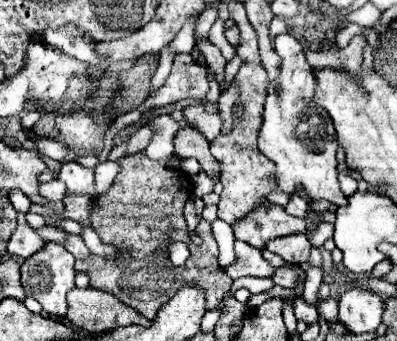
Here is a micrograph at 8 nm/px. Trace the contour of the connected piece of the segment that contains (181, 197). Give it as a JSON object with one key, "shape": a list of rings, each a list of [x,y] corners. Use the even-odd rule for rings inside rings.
{"shape":[[[126,155],[116,163],[120,171],[112,187],[94,199],[92,227],[102,241],[118,247],[120,255],[116,259],[88,255],[84,261],[76,261],[76,271],[90,275],[90,287],[112,293],[150,321],[156,319],[158,309],[184,285],[202,287],[206,293],[206,309],[214,309],[230,291],[232,279],[218,267],[218,247],[212,233],[202,233],[202,245],[194,245],[190,239],[182,213],[184,203],[190,199],[188,177],[148,157],[136,161],[132,155]],[[172,241],[184,241],[190,249],[190,257],[182,267],[174,267],[168,261],[168,245]]]}

